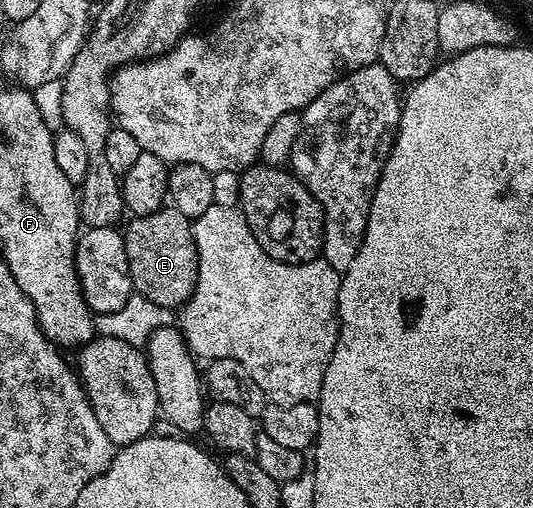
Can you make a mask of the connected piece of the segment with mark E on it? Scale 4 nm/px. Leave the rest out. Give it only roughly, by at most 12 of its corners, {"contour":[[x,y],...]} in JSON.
{"contour":[[172,207],[123,229],[134,290],[181,308],[195,291],[190,218]]}

